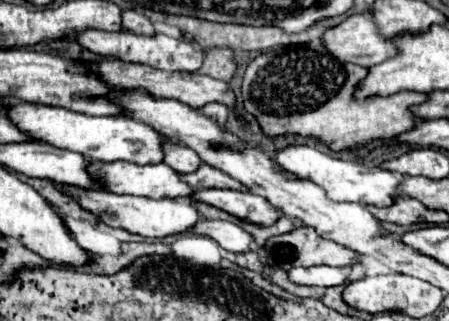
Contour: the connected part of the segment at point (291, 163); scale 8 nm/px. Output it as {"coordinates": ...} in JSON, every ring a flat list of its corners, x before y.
{"coordinates":[[298,145,298,147,286,147,274,155,274,159,290,173,310,179,316,185,320,185,326,195,334,201,350,201,350,203,362,203,362,205,374,205,374,207,388,207,398,197,398,185,402,181,400,173,384,171,384,169,370,169,358,161,342,161,328,153,320,153,314,147]]}

